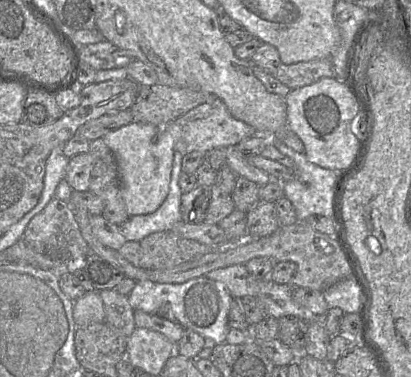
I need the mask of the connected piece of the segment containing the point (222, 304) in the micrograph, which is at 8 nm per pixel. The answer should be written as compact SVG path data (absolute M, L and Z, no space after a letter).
M207 276L197 277L181 284L156 283L150 280L136 281L128 298L134 310L176 322L184 329L195 331L212 345L226 342L230 329L228 313L233 297L224 284Z

